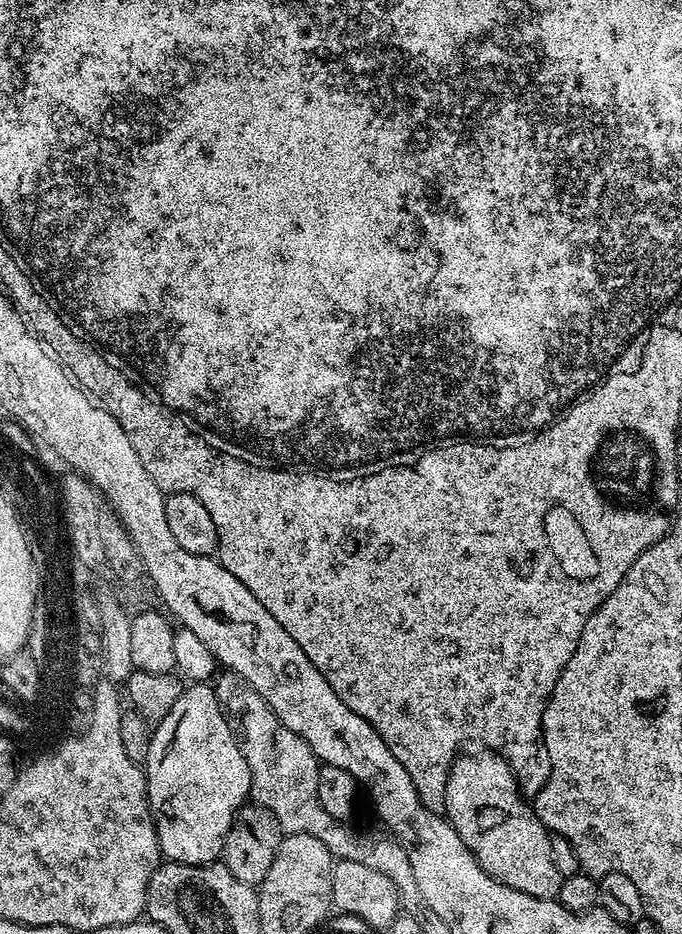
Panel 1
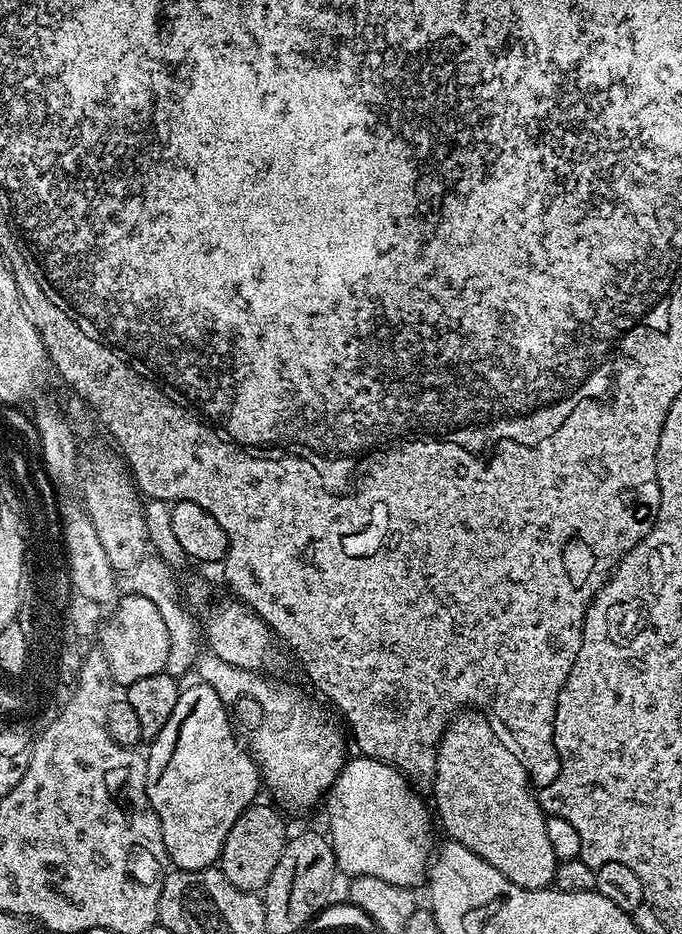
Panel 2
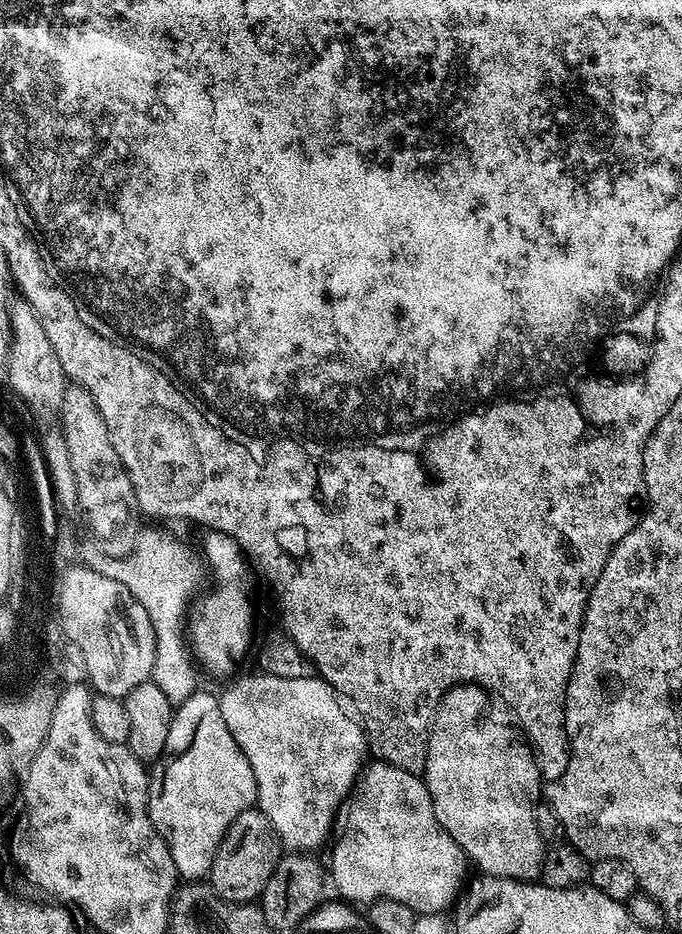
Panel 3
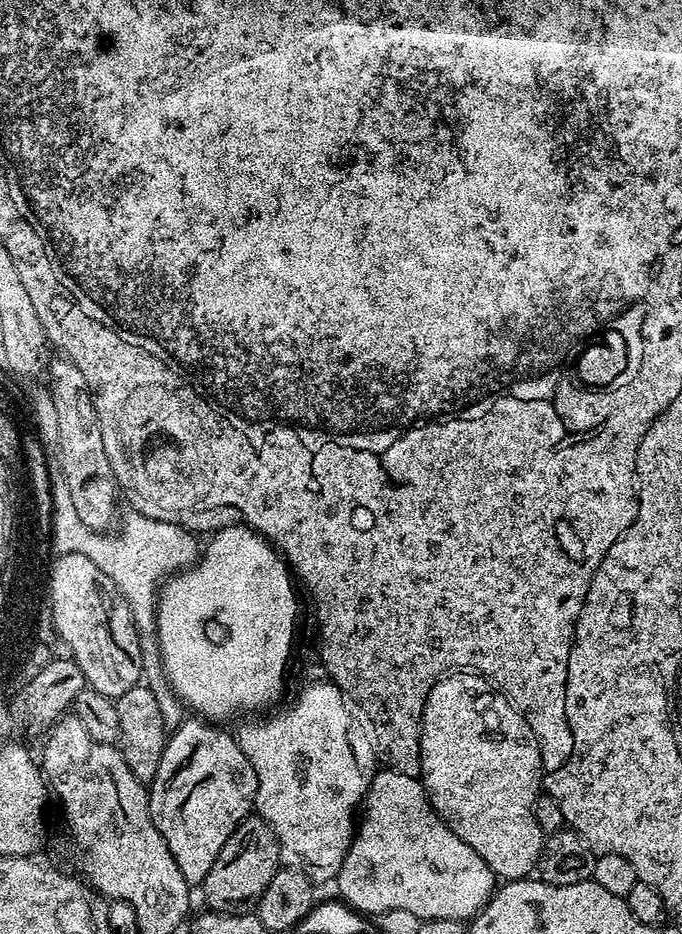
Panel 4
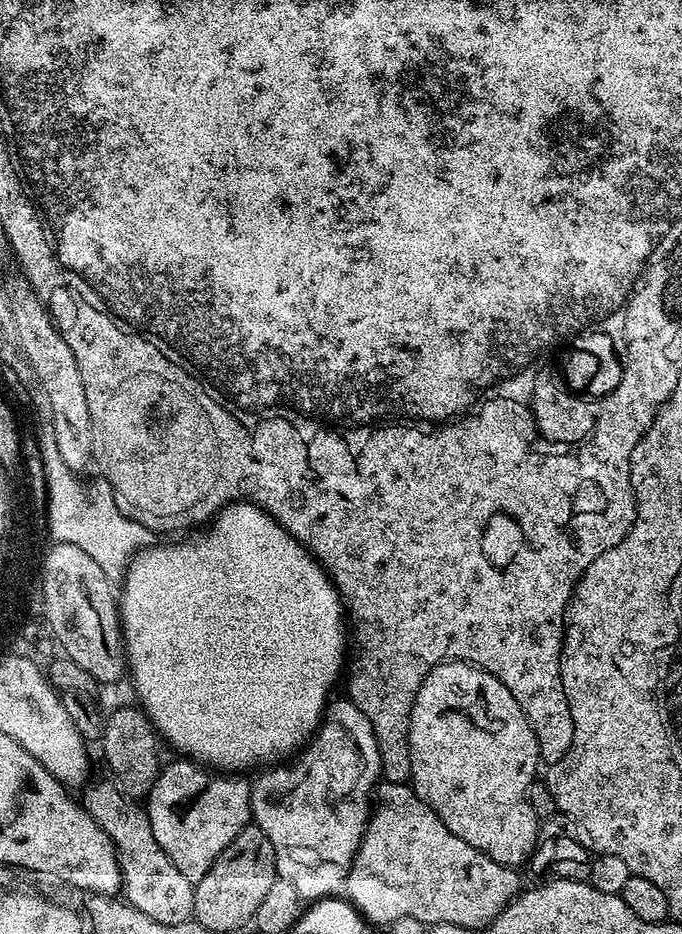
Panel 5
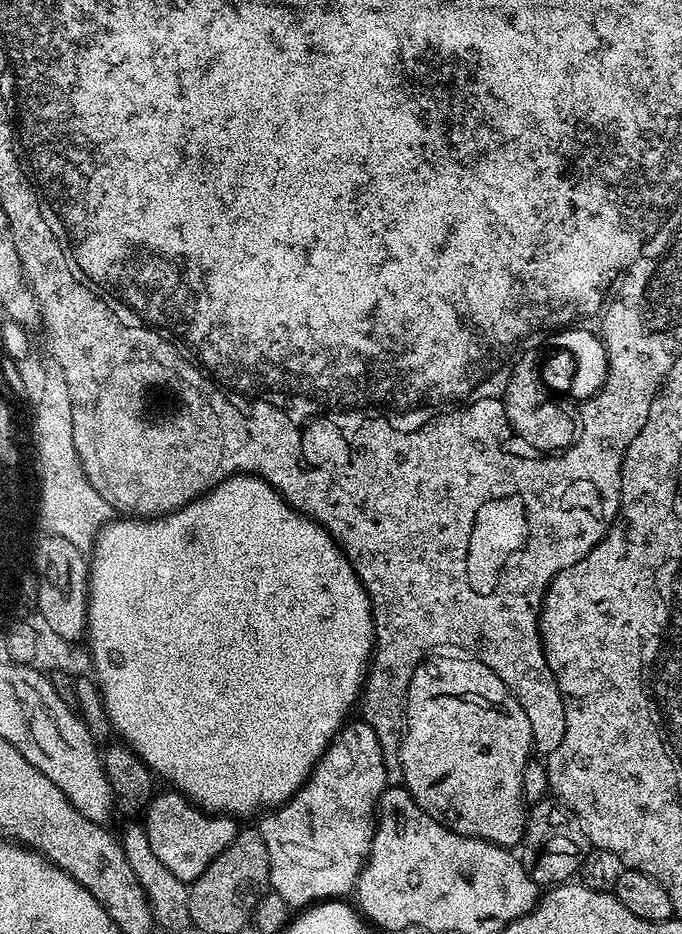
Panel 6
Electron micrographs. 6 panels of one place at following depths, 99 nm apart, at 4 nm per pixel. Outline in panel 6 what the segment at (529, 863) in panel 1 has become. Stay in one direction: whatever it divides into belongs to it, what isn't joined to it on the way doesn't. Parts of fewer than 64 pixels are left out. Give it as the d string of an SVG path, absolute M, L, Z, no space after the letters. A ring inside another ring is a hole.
M461 659L432 660L417 672L415 678L408 680L408 694L404 697L404 734L400 737L400 769L404 775L403 787L412 795L412 800L430 818L434 818L451 832L459 836L473 836L475 840L484 840L488 844L496 844L499 848L515 849L524 839L524 825L526 823L526 805L522 794L522 774L526 770L528 761L533 759L534 745L530 721L522 711L522 706L514 698L514 694L494 674L494 670L487 668L483 662L465 662Z

